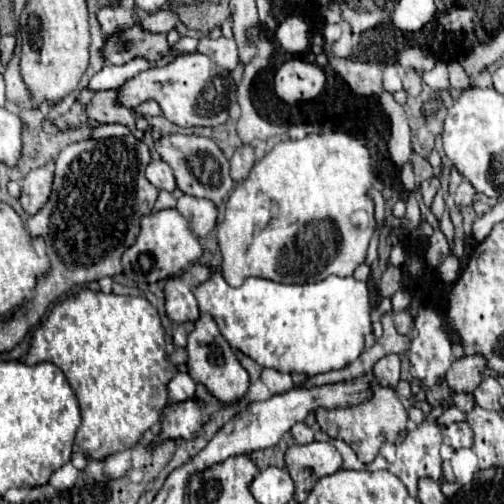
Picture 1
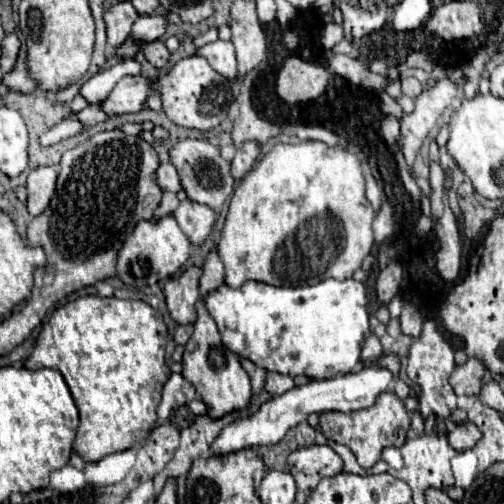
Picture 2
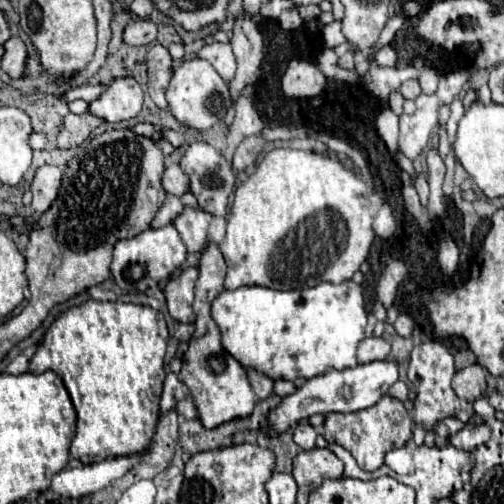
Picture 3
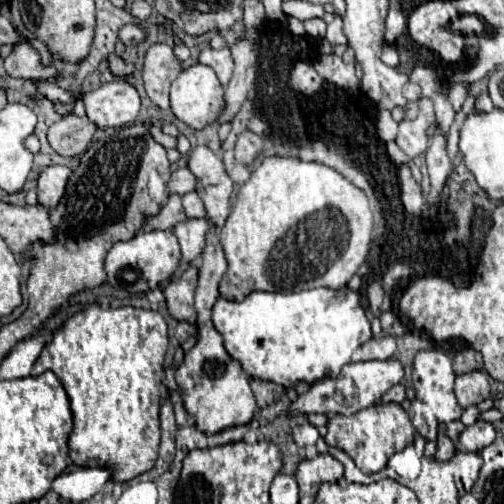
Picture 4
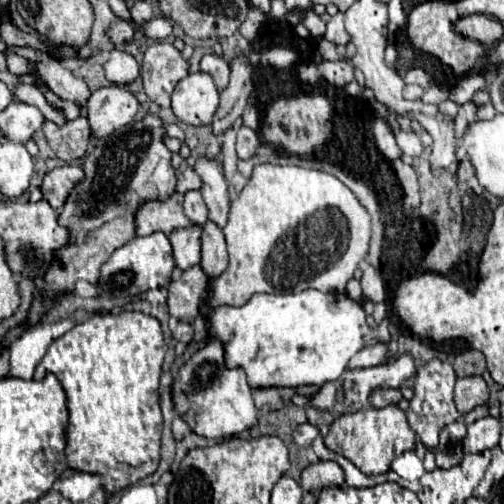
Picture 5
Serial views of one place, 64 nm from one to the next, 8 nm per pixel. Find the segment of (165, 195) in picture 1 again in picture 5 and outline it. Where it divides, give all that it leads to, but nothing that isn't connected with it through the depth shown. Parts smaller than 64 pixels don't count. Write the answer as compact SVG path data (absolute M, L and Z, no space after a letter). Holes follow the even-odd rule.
M174 192L168 200L158 202L144 202L140 206L140 210L136 212L136 234L138 236L148 236L152 232L164 232L170 234L176 228L184 228L190 226L192 222L186 218L184 210L182 210L182 200L184 196Z

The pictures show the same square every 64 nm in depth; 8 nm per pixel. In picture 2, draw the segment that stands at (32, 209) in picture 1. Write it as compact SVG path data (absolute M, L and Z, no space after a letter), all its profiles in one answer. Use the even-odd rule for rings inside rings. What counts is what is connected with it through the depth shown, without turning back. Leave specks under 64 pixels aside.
M42 166L28 174L26 208L32 216L42 214L44 208L48 206L48 200L52 198L54 190L56 190L56 178L58 178L56 166Z

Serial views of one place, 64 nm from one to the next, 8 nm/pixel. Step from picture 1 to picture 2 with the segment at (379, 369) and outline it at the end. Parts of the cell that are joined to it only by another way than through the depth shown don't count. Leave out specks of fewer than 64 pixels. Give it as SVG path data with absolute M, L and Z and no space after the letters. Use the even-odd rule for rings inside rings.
M395 354L384 355L377 361L376 364L381 367L387 368L393 373L395 379L398 378L401 367L401 360L397 355Z

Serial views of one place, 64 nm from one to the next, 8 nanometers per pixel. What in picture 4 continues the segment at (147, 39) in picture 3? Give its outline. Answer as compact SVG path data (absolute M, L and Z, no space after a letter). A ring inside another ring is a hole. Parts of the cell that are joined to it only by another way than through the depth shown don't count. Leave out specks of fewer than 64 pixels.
M126 24L126 26L120 28L118 38L120 38L120 42L124 46L136 46L136 44L140 44L140 42L144 42L148 38L148 32L144 28L136 26L136 24Z

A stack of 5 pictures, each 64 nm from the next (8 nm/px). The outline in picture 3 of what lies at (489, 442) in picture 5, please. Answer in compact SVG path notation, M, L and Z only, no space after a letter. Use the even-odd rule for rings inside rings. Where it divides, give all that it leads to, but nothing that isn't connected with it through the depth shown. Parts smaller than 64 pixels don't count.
M468 422L460 432L456 432L456 436L452 436L450 444L454 448L462 448L466 452L472 452L474 448L478 448L480 444L484 444L490 438L490 430L484 424L476 424L476 422Z

